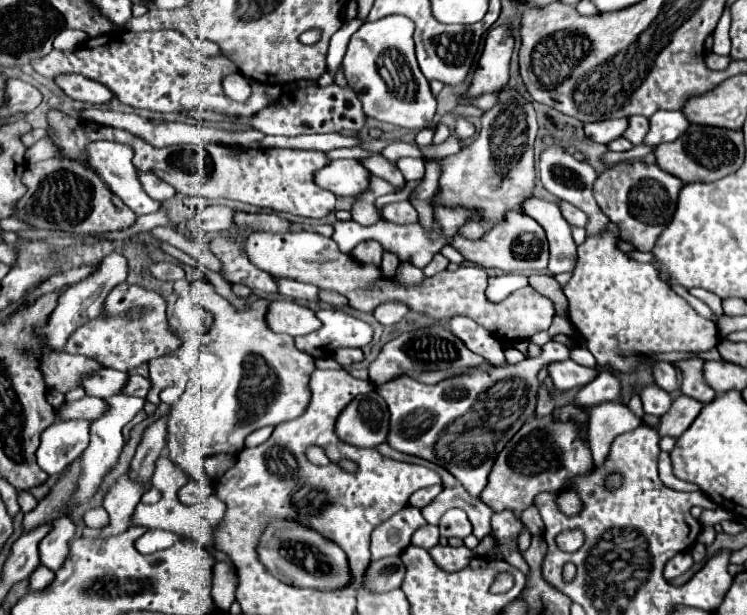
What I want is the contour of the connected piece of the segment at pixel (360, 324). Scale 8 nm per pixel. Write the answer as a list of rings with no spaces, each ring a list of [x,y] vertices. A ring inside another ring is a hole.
[[[321,309],[317,311],[317,317],[321,319],[321,329],[295,337],[295,347],[299,351],[311,355],[311,357],[327,357],[339,347],[359,347],[371,343],[373,329],[369,323],[341,311],[341,309]],[[323,349],[323,353],[321,353]]]

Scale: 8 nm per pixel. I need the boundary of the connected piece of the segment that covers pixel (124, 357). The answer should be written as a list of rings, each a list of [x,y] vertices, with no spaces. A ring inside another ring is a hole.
[[[129,283],[117,285],[105,301],[105,311],[107,311],[107,317],[93,319],[81,325],[69,337],[65,351],[95,359],[97,363],[103,363],[103,367],[129,373],[139,365],[149,363],[151,359],[173,353],[183,343],[181,337],[167,325],[167,301],[155,291],[149,291],[139,285],[129,285]],[[131,307],[151,307],[151,311],[143,315],[139,321],[127,321],[123,319],[123,313],[129,311]]]

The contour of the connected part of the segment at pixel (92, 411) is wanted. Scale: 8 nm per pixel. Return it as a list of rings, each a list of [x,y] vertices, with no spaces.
[[[83,397],[79,401],[65,401],[59,409],[59,419],[69,421],[69,419],[97,419],[107,411],[107,405],[103,399],[97,397]]]

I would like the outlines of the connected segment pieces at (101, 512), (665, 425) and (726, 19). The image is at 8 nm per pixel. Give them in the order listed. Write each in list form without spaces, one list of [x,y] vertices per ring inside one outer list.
[[[93,507],[85,513],[85,525],[87,527],[101,527],[109,523],[109,515],[105,511],[105,507]]]
[[[687,395],[677,397],[673,401],[671,409],[659,419],[659,427],[655,427],[657,433],[659,433],[659,437],[669,435],[669,437],[675,437],[677,439],[691,425],[691,421],[699,415],[701,407],[703,405],[699,401],[689,399]]]
[[[725,7],[723,15],[717,23],[717,29],[713,33],[713,39],[715,39],[715,45],[713,45],[713,53],[717,55],[729,55],[731,50],[731,40],[729,36],[729,30],[731,25],[731,15],[729,7]]]

